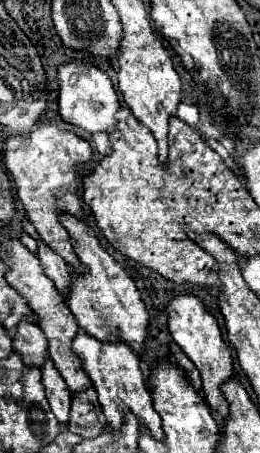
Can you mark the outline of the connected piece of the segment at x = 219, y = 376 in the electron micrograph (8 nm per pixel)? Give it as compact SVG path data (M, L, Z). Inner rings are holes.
M182 294L168 302L168 328L172 332L174 342L184 350L184 354L196 364L202 376L202 392L206 396L206 402L210 408L218 410L220 416L228 416L228 402L220 392L220 384L226 382L232 376L232 356L230 348L226 346L222 332L218 328L218 322L214 316L210 316L202 304L202 298L198 294Z

